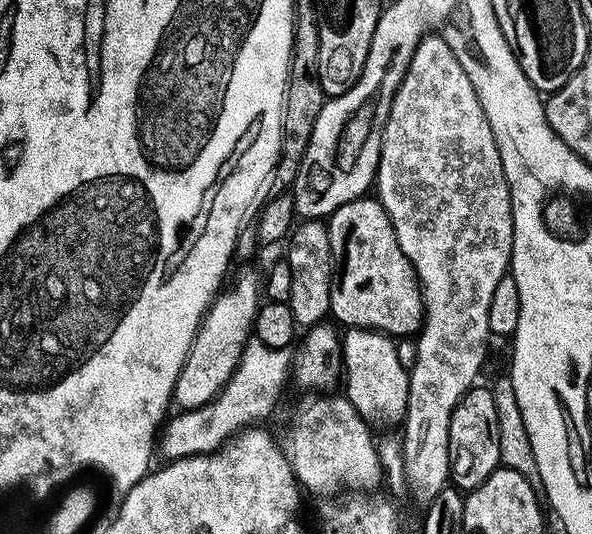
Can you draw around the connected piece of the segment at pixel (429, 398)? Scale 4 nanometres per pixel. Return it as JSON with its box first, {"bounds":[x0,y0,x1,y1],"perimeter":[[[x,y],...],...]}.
{"bounds":[376,34,514,506],"perimeter":[[[427,34],[422,37],[414,56],[406,68],[402,84],[391,102],[390,112],[382,127],[382,149],[379,152],[378,175],[376,177],[376,196],[382,201],[384,210],[394,227],[396,242],[400,242],[400,250],[412,262],[414,272],[418,276],[418,284],[422,287],[422,326],[417,333],[417,350],[415,364],[408,369],[410,373],[410,389],[408,390],[408,402],[406,403],[406,415],[401,425],[400,439],[403,448],[404,470],[412,496],[419,500],[422,506],[432,502],[436,494],[440,494],[442,488],[447,487],[450,479],[450,463],[448,462],[448,426],[452,422],[452,410],[460,402],[460,398],[467,390],[475,387],[478,371],[486,360],[486,343],[490,340],[490,307],[494,304],[494,295],[498,292],[498,283],[507,279],[512,254],[512,238],[514,227],[512,226],[512,202],[510,201],[510,183],[504,178],[504,166],[500,158],[500,150],[496,150],[496,142],[492,134],[492,126],[480,106],[480,98],[468,78],[464,74],[464,66],[452,54],[448,42],[444,42],[437,34]]]}

